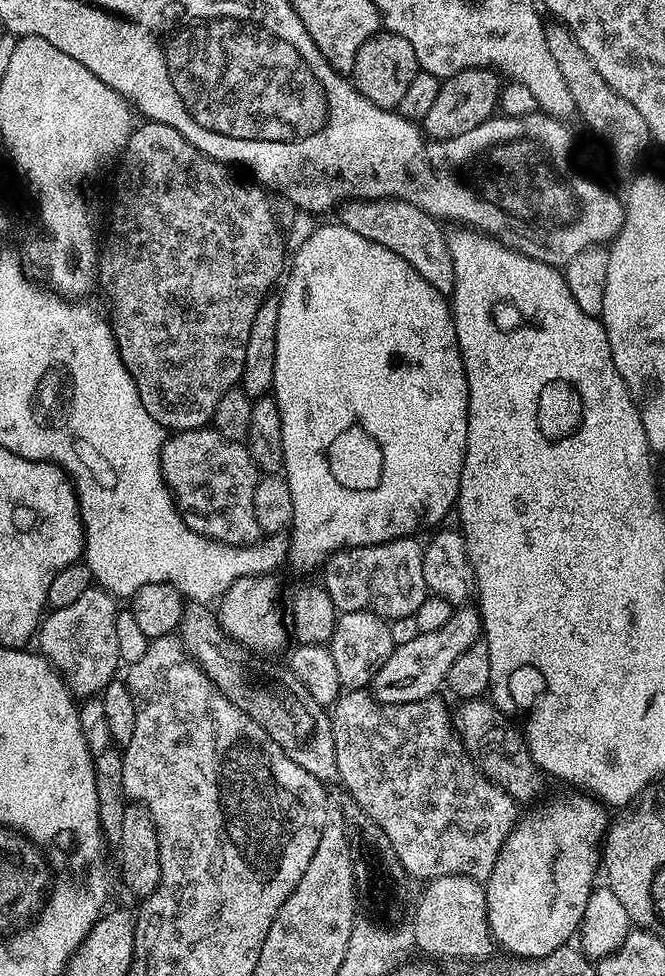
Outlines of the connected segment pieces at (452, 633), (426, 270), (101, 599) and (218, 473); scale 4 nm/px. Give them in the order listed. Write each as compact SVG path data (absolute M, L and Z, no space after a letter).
M476 606L468 607L457 607L444 625L429 632L421 632L414 638L414 642L395 645L390 658L386 658L372 679L371 695L382 704L405 704L437 695L445 687L450 666L454 666L454 661L481 639L480 609Z
M399 198L353 200L345 203L339 212L339 223L354 230L354 234L362 234L362 238L370 238L370 242L386 246L386 250L394 250L394 254L410 262L410 266L414 266L414 270L418 270L418 274L422 274L422 278L426 278L426 282L430 282L434 290L438 290L445 298L451 297L456 288L454 258L450 258L449 233L440 229L443 228L441 221L435 216L418 205Z
M93 586L72 605L51 609L38 625L39 655L52 663L77 698L95 697L103 693L111 680L117 679L116 667L122 664L116 629L117 611L117 597L99 586Z
M211 426L177 432L164 441L160 451L160 472L164 475L164 485L171 492L186 526L193 528L200 536L237 546L251 546L261 539L258 518L254 518L254 490L262 473L256 467L254 458L250 458L247 443L222 438L222 434L218 434Z

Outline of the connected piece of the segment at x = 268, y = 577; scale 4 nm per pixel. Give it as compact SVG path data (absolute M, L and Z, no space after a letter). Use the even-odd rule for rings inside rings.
M261 574L238 578L238 582L231 584L218 601L220 629L229 640L253 653L276 652L290 640L286 612L280 609L279 604L280 588L274 577L272 574Z

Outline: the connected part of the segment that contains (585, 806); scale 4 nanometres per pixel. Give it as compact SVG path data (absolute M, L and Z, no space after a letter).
M572 794L576 796L564 796L561 800L552 800L549 804L541 806L537 812L528 812L517 819L512 833L506 838L502 850L498 854L498 862L494 862L494 870L488 876L484 893L486 894L486 906L488 907L488 928L492 932L493 941L505 948L507 955L512 958L536 960L539 956L550 954L558 950L562 945L569 943L577 935L580 923L583 921L583 911L586 910L587 899L590 898L592 889L597 883L596 871L602 868L601 844L610 827L610 812L601 801L592 794Z

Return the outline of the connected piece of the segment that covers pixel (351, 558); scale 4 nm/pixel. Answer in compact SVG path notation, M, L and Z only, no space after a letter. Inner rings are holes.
M416 538L391 540L385 544L346 548L328 557L322 565L322 587L330 594L337 613L366 610L389 622L415 616L430 595L426 574L422 574L424 544L418 541Z

